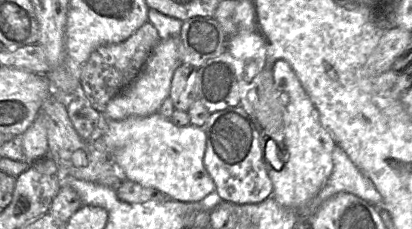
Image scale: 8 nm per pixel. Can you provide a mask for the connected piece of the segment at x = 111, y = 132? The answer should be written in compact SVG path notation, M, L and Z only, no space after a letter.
M159 113L123 120L111 120L105 116L105 133L101 137L111 151L113 163L125 179L157 189L170 199L181 202L201 202L207 197L212 197L212 194L216 194L215 182L204 165L207 135L202 127L191 124L179 127Z

